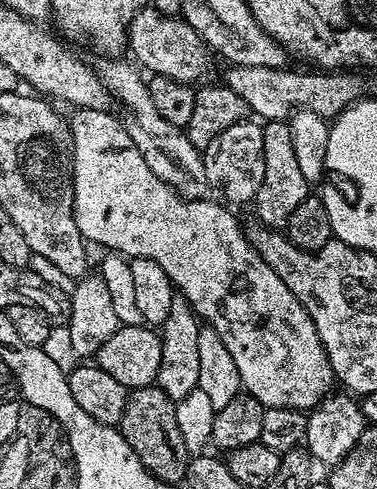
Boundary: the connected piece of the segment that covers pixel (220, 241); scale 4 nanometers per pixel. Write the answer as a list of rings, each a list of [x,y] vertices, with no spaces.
[[[83,108],[73,114],[73,205],[75,226],[79,226],[81,237],[90,245],[102,244],[113,254],[159,262],[166,281],[172,287],[174,284],[198,317],[223,338],[223,346],[227,346],[235,361],[235,370],[239,370],[242,389],[265,409],[312,410],[317,401],[330,395],[335,377],[311,314],[287,290],[283,278],[249,245],[246,229],[228,212],[230,209],[224,203],[216,204],[213,198],[184,200],[167,182],[157,178],[151,166],[143,162],[143,154],[131,142],[124,123],[118,117],[116,120],[112,111]]]

